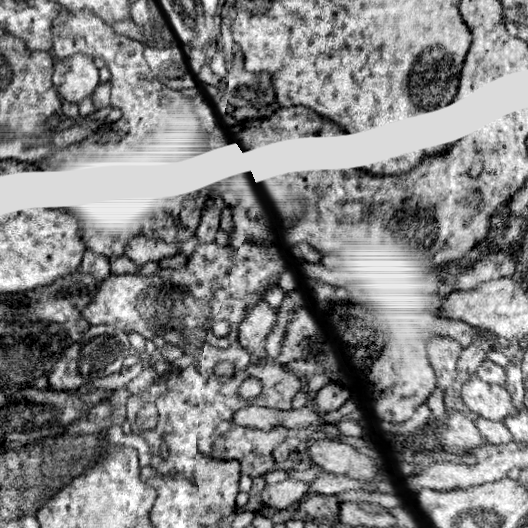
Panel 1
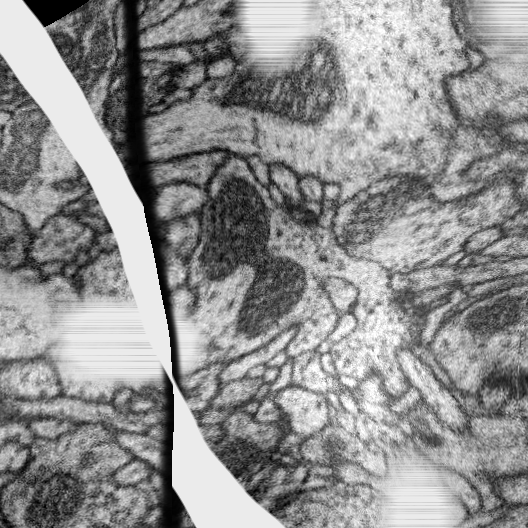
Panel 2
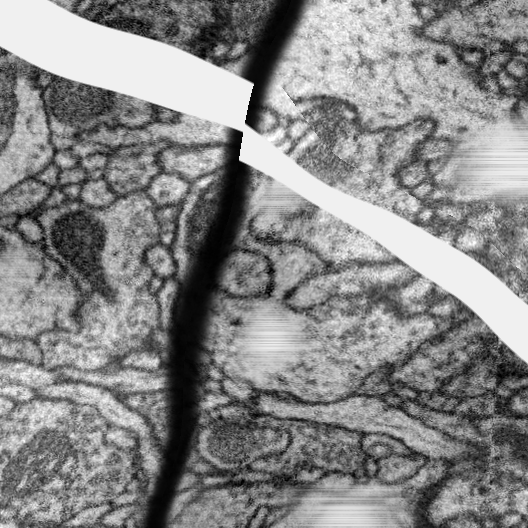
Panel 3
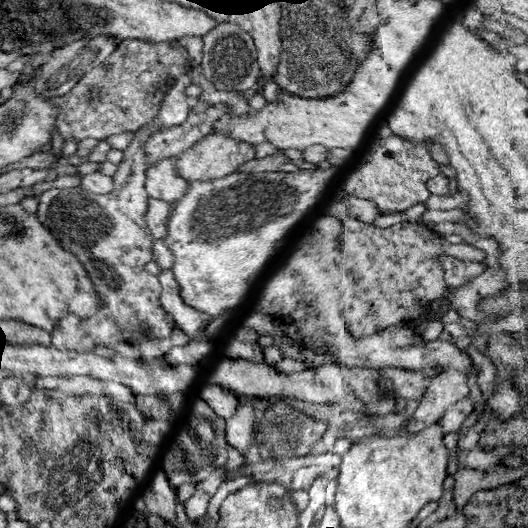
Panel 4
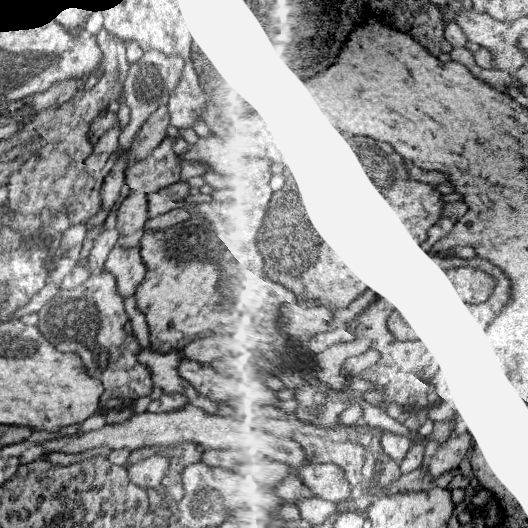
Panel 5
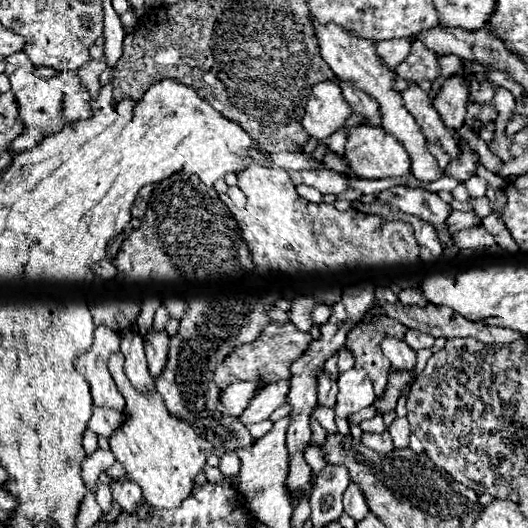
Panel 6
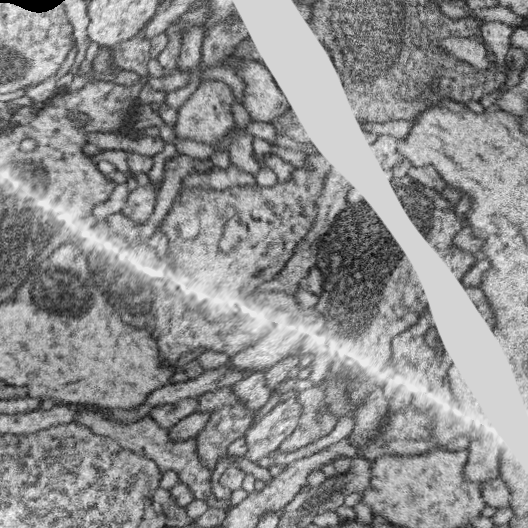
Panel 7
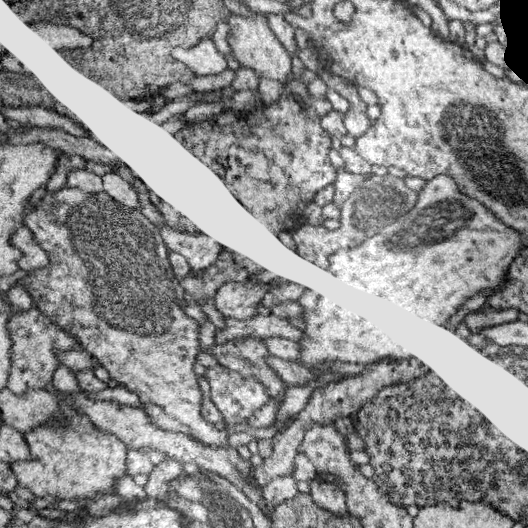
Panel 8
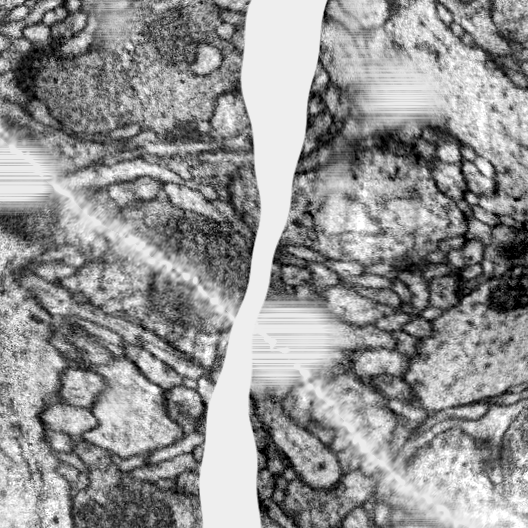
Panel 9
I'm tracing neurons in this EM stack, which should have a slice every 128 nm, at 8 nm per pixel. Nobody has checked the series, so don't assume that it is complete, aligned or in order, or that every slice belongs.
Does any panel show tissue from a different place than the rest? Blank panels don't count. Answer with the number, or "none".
1

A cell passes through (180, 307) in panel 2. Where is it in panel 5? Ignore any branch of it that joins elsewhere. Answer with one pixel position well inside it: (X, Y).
(163, 367)

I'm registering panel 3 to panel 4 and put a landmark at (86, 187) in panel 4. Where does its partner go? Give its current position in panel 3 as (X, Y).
(88, 201)

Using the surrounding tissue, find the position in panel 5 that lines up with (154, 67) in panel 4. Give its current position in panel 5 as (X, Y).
(87, 105)

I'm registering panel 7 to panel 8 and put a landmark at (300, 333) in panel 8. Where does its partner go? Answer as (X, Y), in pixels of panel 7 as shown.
(193, 383)

